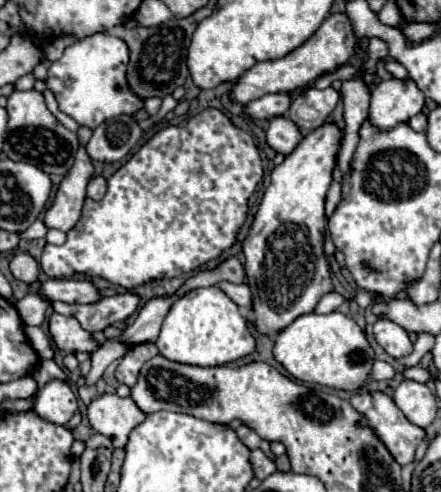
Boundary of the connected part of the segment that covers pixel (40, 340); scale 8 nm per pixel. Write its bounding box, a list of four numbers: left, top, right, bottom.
[23,325,54,359]

